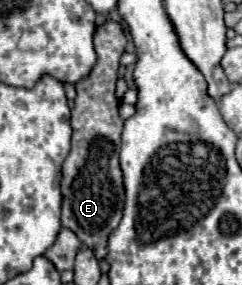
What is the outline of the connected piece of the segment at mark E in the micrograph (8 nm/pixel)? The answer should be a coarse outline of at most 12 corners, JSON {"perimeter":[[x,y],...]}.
{"perimeter":[[122,26],[76,82],[62,226],[98,260],[124,208],[114,96]]}

